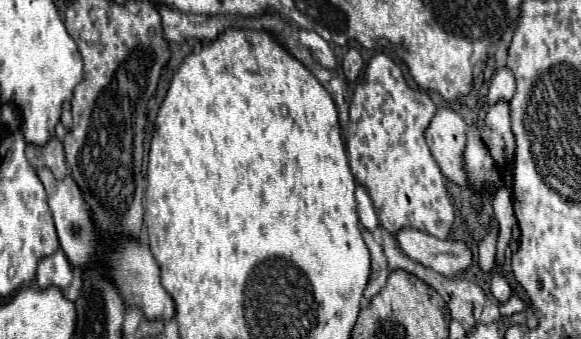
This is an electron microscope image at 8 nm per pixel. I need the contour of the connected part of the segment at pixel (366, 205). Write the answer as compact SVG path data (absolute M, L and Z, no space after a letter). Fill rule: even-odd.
M356 185L356 201L358 201L358 215L360 215L360 223L368 229L368 231L374 231L380 227L380 221L378 221L378 215L376 215L376 209L374 209L374 203L372 203L372 197L368 195L368 189L364 185Z

